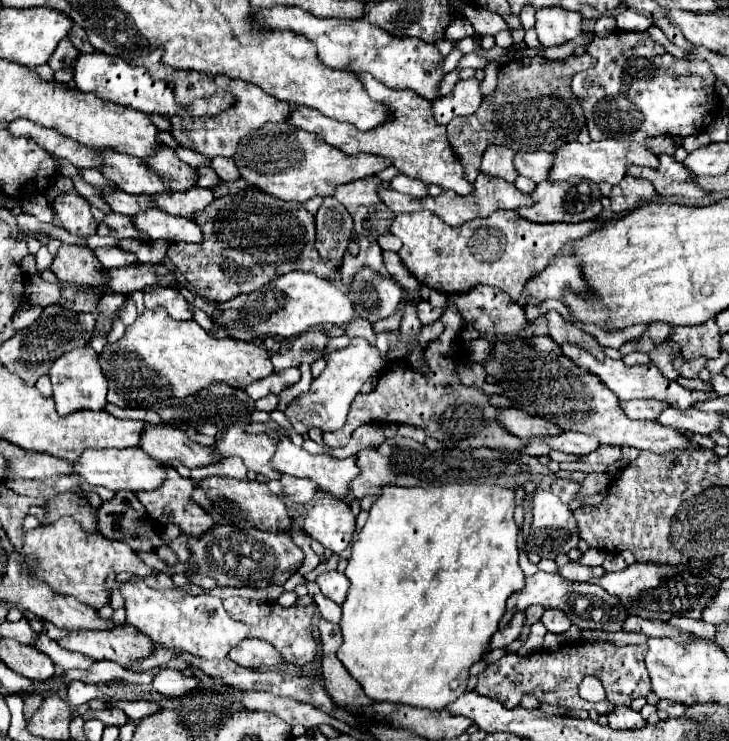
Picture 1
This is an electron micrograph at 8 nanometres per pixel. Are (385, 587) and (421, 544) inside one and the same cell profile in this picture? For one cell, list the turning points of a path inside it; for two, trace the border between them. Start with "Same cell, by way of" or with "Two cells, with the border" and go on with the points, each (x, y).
Same cell, by way of (396, 563)

